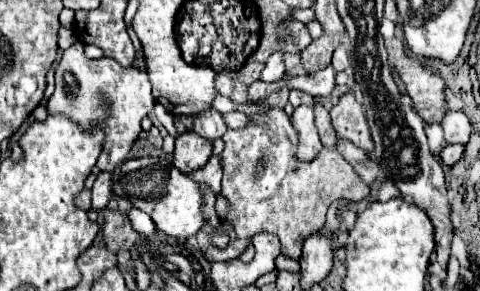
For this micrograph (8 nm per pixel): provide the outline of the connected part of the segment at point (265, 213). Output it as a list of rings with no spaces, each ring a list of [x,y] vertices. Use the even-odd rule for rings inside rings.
[[[268,108],[266,116],[252,118],[250,128],[228,130],[224,134],[226,148],[220,154],[224,168],[220,194],[230,202],[228,220],[238,238],[260,232],[274,234],[280,238],[282,252],[298,260],[304,240],[320,230],[328,206],[338,198],[362,202],[370,196],[370,188],[336,150],[324,148],[312,162],[302,162],[294,158],[298,138],[286,140],[284,132],[260,132],[264,130],[262,124],[278,124],[284,130],[284,122],[290,122],[284,110]]]

